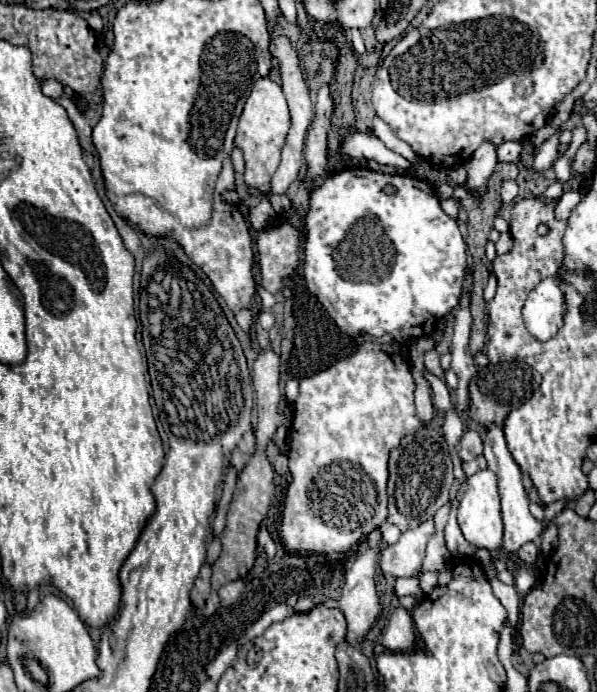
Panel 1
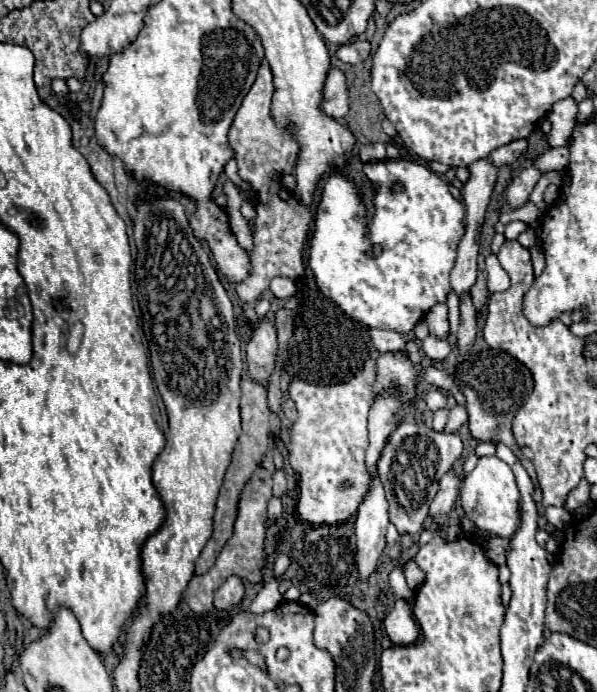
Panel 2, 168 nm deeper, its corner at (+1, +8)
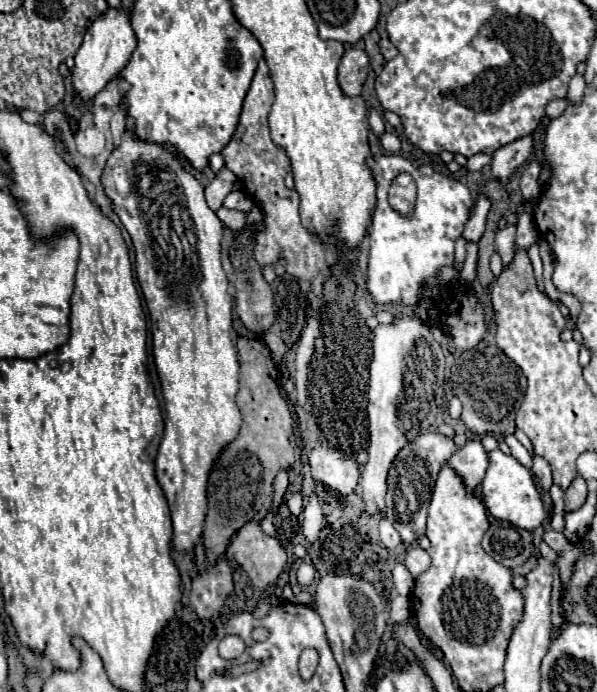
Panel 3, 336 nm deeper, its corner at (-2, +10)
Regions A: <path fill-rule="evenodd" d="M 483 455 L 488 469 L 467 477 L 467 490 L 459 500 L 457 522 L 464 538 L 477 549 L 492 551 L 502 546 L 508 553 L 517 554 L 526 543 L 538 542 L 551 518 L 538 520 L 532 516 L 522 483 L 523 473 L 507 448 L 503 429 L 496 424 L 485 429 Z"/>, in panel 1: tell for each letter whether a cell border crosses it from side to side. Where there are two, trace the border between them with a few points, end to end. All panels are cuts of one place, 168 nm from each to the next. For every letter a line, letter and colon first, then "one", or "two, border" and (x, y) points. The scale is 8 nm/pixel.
A: two, border (488, 469), (497, 478), (503, 524), (502, 545)

